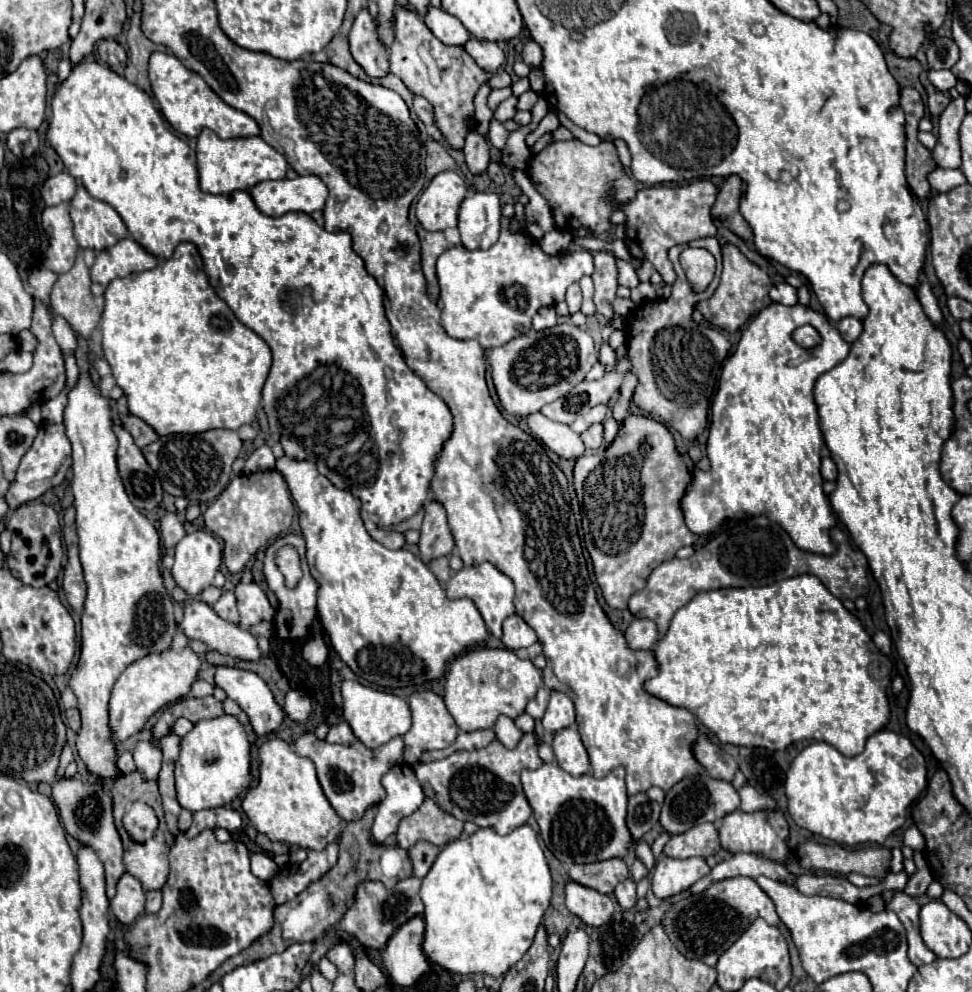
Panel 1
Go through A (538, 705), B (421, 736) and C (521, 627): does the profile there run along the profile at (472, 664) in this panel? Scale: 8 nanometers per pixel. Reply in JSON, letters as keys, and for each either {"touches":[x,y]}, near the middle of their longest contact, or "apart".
{"A":{"touches":[531,698]},"B":{"touches":[450,713]},"C":{"touches":[508,648]}}

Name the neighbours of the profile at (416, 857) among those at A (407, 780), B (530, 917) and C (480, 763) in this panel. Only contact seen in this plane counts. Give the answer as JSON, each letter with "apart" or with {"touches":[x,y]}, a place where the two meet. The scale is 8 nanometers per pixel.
{"A":"apart","B":{"touches":[433,863]},"C":"apart"}

